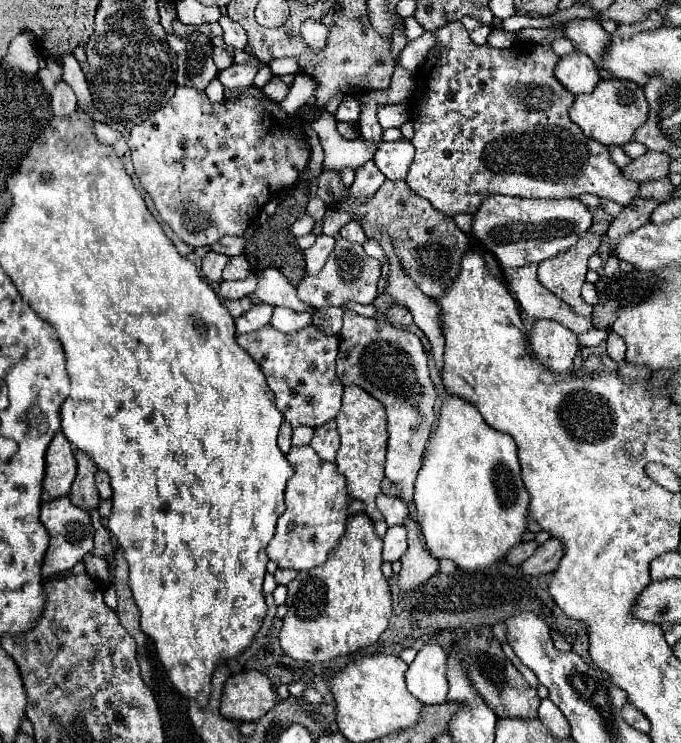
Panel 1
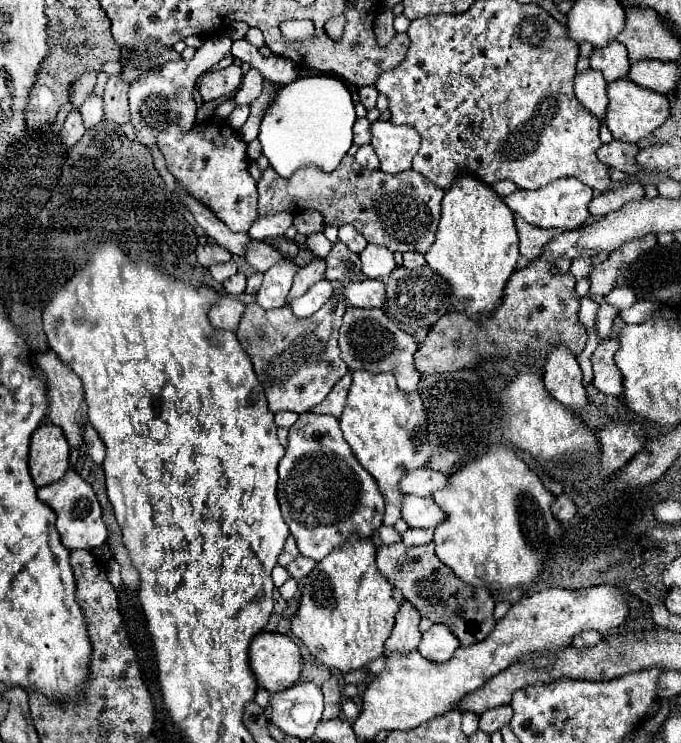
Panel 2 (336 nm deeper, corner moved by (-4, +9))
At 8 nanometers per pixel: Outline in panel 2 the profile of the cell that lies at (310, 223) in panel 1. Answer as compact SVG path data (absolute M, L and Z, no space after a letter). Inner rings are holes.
M279 212L279 214L269 214L269 216L259 216L249 234L255 240L265 240L265 238L277 238L283 236L293 224L293 214L291 212Z

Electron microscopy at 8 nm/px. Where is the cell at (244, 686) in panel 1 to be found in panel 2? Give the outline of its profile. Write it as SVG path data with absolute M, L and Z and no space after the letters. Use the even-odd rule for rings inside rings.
M261 632L251 640L249 666L257 686L273 694L291 688L299 680L301 654L289 636Z

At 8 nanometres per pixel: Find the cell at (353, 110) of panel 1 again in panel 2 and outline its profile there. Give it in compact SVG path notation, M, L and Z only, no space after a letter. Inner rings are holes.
M367 86L367 88L359 88L359 96L361 96L361 104L369 110L375 106L379 92L375 90L375 86Z

